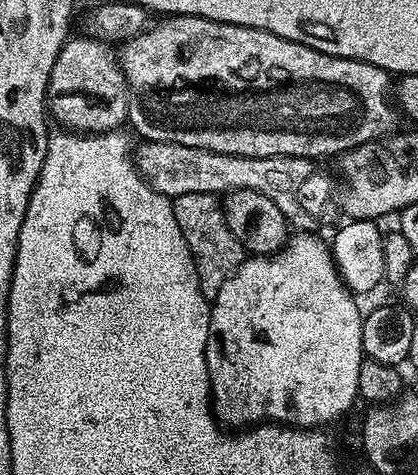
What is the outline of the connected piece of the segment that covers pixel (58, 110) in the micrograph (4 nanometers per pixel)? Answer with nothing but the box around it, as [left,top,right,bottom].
[48,36,128,134]

